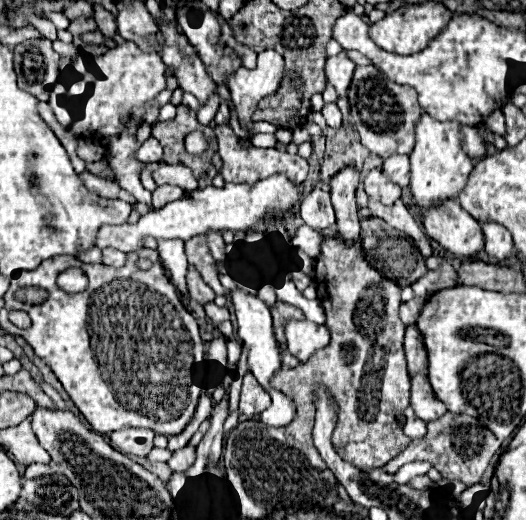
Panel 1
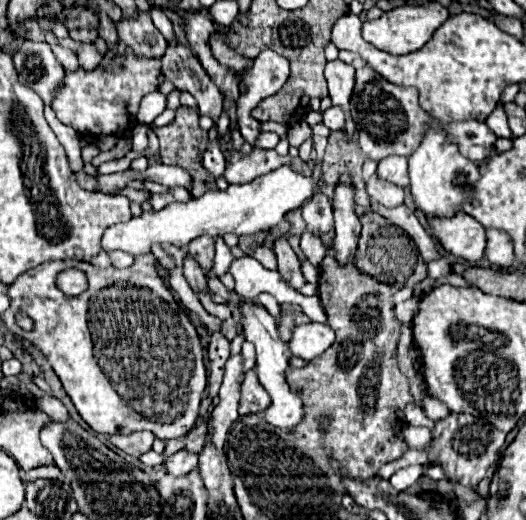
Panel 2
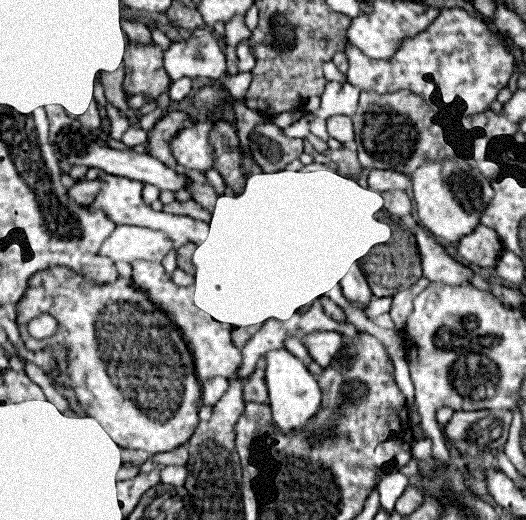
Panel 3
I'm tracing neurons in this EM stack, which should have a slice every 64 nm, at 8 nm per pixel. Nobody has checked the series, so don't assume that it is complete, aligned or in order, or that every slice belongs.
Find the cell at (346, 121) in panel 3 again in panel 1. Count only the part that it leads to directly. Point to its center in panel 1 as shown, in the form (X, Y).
(334, 118)

